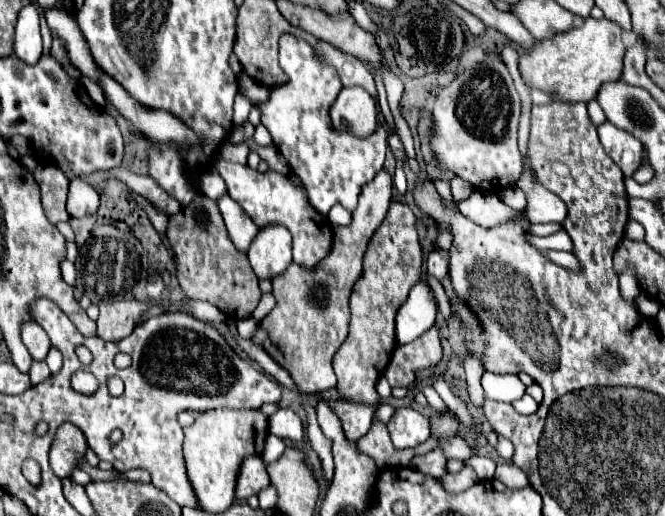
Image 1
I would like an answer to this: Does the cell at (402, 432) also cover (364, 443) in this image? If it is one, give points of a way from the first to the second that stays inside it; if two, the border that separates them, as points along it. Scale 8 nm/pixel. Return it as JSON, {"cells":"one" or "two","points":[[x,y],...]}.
{"cells":"two","points":[[386,425],[391,442],[398,451],[405,451],[406,449],[411,448],[415,449],[417,446],[419,446],[419,444],[424,444],[430,437]]}

